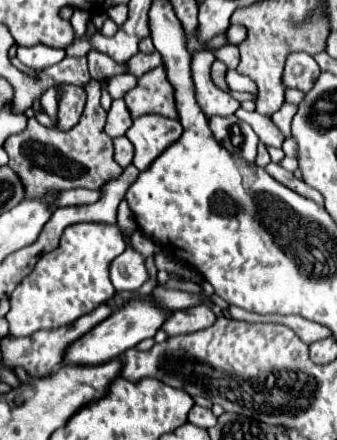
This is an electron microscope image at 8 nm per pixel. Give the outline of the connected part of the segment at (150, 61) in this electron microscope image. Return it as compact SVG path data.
M151 52L151 54L135 54L135 58L131 58L131 62L125 64L127 72L133 74L135 78L141 78L147 70L153 70L155 66L161 66L161 54L159 52Z

